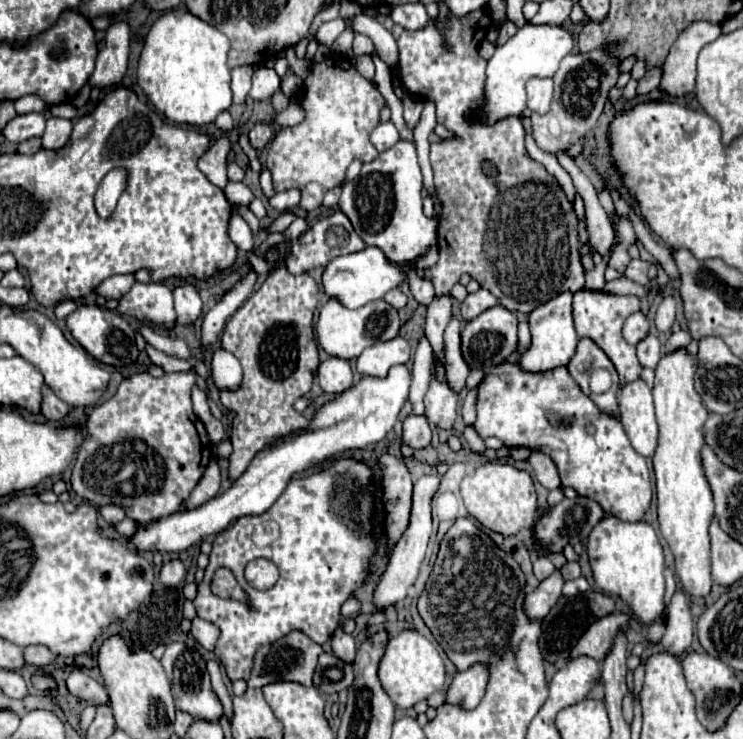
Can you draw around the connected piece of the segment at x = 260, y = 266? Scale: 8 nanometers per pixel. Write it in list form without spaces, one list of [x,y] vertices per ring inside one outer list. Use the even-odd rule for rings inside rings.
[[[253,252],[249,254],[249,262],[257,274],[269,273],[272,268],[264,258],[256,256]]]

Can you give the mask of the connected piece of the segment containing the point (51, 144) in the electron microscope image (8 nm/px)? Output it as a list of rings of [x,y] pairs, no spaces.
[[[58,117],[48,119],[46,131],[42,135],[42,149],[56,151],[56,149],[64,147],[70,139],[70,133],[72,133],[72,121],[58,119]]]

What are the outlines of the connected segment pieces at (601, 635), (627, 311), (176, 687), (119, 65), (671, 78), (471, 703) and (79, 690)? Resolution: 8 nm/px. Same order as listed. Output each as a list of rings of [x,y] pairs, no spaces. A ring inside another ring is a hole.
[[[612,613],[612,615],[604,617],[604,619],[598,619],[596,623],[592,623],[592,627],[580,637],[576,647],[572,649],[572,657],[588,655],[588,657],[594,657],[594,659],[602,661],[604,655],[612,647],[612,639],[614,639],[616,631],[620,627],[626,627],[628,619],[630,619],[628,615]]]
[[[578,291],[574,293],[574,323],[576,323],[576,331],[580,337],[588,337],[592,339],[598,347],[602,347],[602,351],[606,355],[610,355],[610,361],[618,367],[618,375],[620,375],[620,385],[628,383],[628,381],[636,381],[640,377],[642,365],[636,357],[636,347],[626,343],[622,337],[622,325],[626,321],[628,315],[636,313],[640,309],[640,299],[634,295],[610,295],[610,293],[602,293],[602,291]]]
[[[170,643],[164,651],[162,657],[162,665],[164,671],[170,679],[172,685],[172,695],[174,695],[174,703],[176,709],[190,713],[194,719],[202,719],[202,721],[210,721],[210,723],[218,723],[220,717],[224,715],[222,703],[216,697],[212,685],[210,685],[210,675],[206,671],[206,661],[200,659],[198,653],[194,653],[194,649],[188,649],[184,643]]]
[[[114,23],[108,27],[106,37],[102,41],[102,49],[98,49],[96,69],[90,75],[90,87],[112,87],[120,85],[126,69],[128,69],[128,53],[130,53],[130,27],[128,23]]]
[[[708,21],[692,23],[670,47],[662,65],[660,89],[670,97],[684,97],[694,91],[696,83],[696,57],[700,49],[720,35],[720,25]]]
[[[476,663],[466,671],[456,673],[450,689],[446,691],[446,701],[456,703],[464,709],[472,709],[480,703],[484,697],[486,685],[488,685],[488,665]]]
[[[72,671],[66,685],[68,685],[72,695],[86,699],[86,701],[92,701],[94,705],[106,705],[110,701],[106,687],[96,683],[94,679],[90,679],[88,675],[84,675],[80,671]]]

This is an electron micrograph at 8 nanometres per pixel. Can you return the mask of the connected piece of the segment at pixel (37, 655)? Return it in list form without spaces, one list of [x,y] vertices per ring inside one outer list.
[[[28,645],[22,651],[24,651],[24,661],[36,667],[48,667],[54,661],[54,655],[42,645]]]

